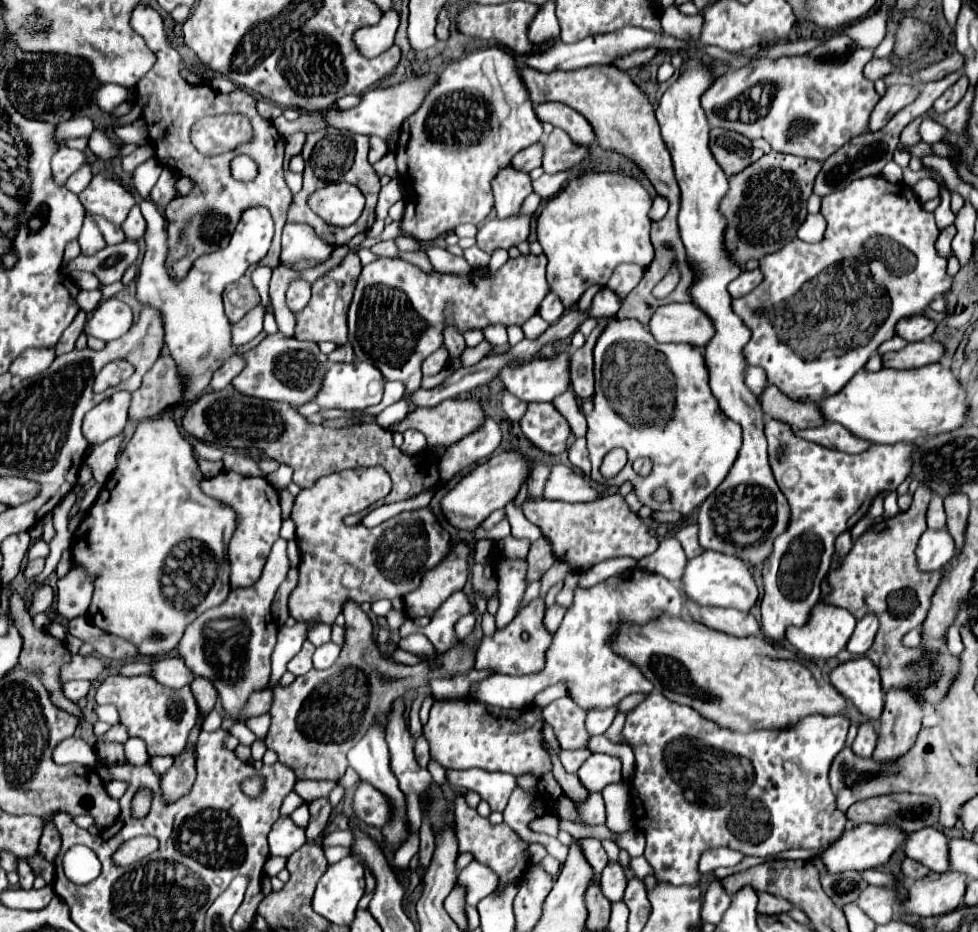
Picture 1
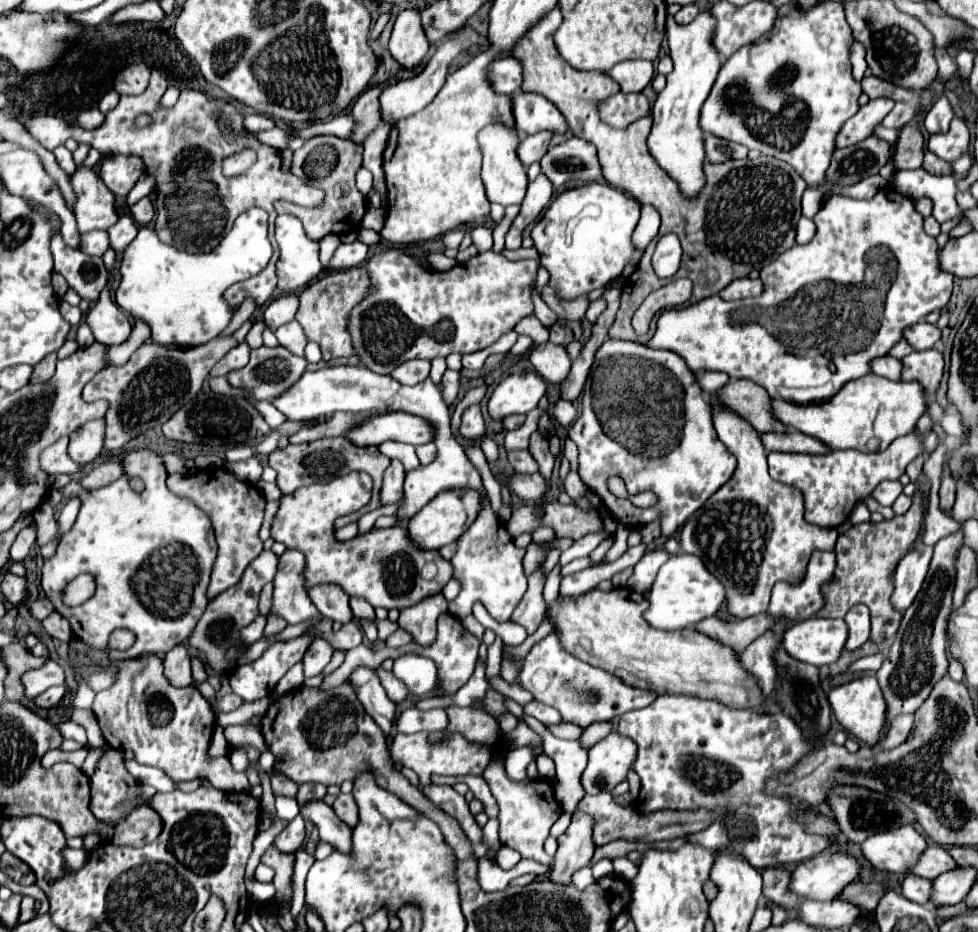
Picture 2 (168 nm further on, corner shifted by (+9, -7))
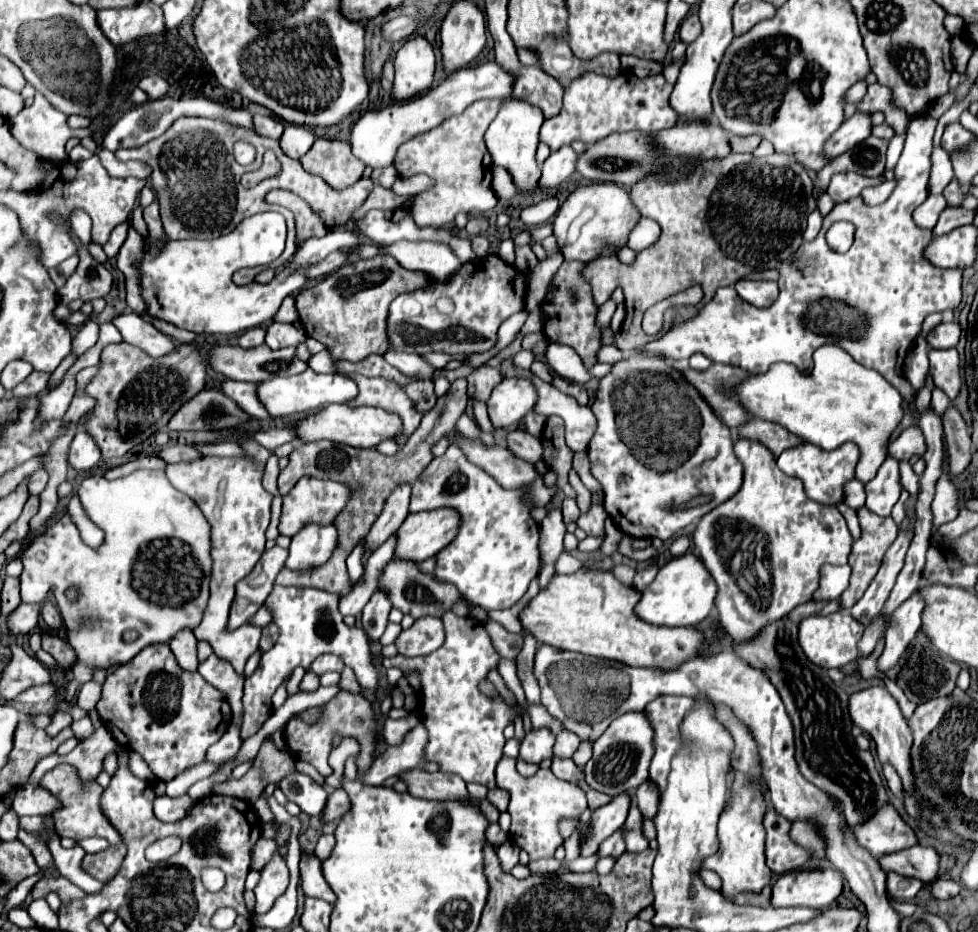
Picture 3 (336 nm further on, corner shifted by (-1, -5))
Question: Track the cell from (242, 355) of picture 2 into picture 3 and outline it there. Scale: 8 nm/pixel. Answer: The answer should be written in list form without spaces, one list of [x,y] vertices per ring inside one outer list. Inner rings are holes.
[[[254,327],[254,329],[248,329],[240,335],[238,343],[240,347],[248,349],[248,347],[256,347],[256,345],[262,345],[264,343],[264,337],[266,337],[266,331],[262,327]]]

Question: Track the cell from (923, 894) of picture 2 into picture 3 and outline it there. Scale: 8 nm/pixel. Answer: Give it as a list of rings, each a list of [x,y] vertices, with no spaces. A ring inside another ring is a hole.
[[[938,879],[934,885],[932,885],[932,895],[936,899],[952,899],[960,893],[960,883],[958,881],[952,881],[952,879]]]

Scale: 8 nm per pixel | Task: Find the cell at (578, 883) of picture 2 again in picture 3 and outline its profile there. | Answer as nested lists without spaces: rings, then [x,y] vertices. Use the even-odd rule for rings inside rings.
[[[592,855],[590,857],[578,857],[578,859],[570,861],[568,869],[576,871],[576,873],[590,873],[594,869],[596,861],[598,861],[598,857],[592,857]]]

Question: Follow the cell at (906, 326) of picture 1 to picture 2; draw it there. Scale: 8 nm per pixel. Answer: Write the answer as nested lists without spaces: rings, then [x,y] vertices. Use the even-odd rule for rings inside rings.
[[[918,323],[918,325],[912,325],[910,329],[906,329],[904,339],[910,343],[910,347],[914,351],[924,351],[924,349],[930,349],[936,345],[936,341],[940,339],[940,329],[930,323]]]

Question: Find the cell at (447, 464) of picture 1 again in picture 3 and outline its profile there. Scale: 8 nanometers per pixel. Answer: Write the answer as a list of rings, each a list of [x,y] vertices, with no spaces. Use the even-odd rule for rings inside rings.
[[[480,365],[478,369],[474,369],[468,375],[468,393],[470,393],[470,397],[486,401],[490,391],[494,389],[494,385],[498,385],[500,381],[502,381],[500,369],[488,367],[488,365]]]

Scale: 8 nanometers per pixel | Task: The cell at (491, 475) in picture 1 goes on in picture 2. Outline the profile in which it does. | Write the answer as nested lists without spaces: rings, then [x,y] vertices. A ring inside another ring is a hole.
[[[450,489],[450,493],[438,493],[438,497],[434,497],[434,501],[426,505],[426,509],[420,509],[408,521],[408,535],[414,541],[414,545],[422,549],[440,549],[462,537],[462,533],[470,527],[470,521],[478,517],[478,507],[482,507],[482,493],[474,489]]]

